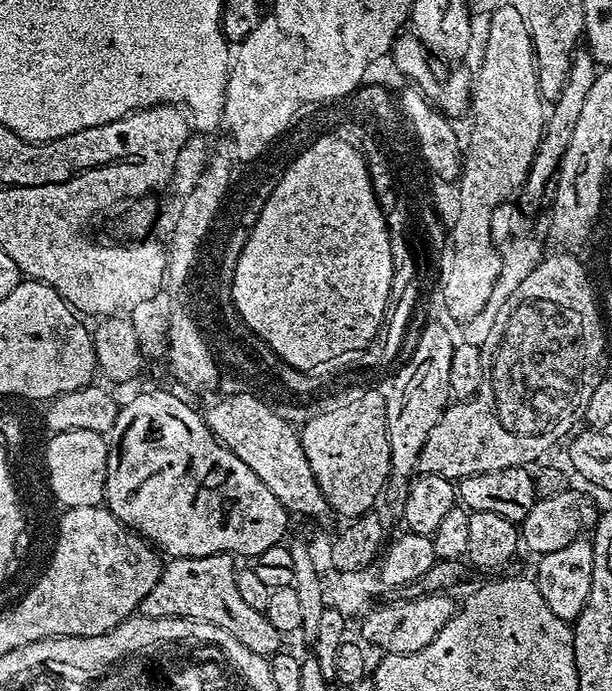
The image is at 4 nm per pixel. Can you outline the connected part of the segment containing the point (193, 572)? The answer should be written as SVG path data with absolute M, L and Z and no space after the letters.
M228 554L218 556L178 556L169 559L161 567L158 582L154 582L150 592L142 598L138 609L139 615L150 618L166 618L167 616L181 616L191 620L205 620L214 626L222 626L226 634L234 634L242 646L254 650L254 654L262 654L272 657L275 652L281 651L282 633L274 630L270 622L265 618L264 613L254 610L242 599L242 594L238 594L238 582L236 581L237 565L232 564L233 557Z

